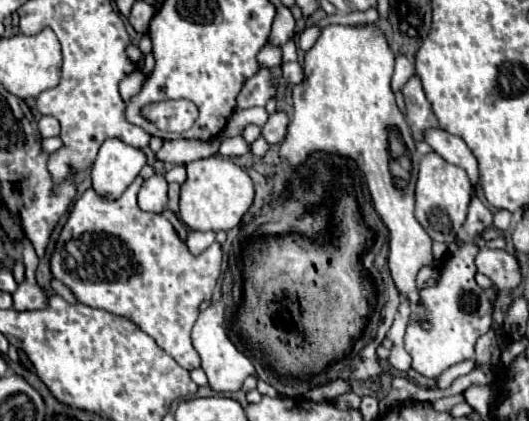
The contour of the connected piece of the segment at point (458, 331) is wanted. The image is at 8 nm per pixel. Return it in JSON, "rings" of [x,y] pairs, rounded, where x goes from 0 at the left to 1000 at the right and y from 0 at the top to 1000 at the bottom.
{"rings":[[[871,580],[864,599],[845,603],[834,618],[834,660],[826,679],[796,689],[800,722],[811,741],[819,779],[800,784],[788,765],[773,765],[766,789],[766,831],[781,850],[777,874],[800,893],[826,898],[849,869],[894,855],[902,803],[928,779],[928,717],[936,703],[936,684],[909,689],[898,675],[902,637],[894,618],[902,599],[905,589],[898,580]]]}

